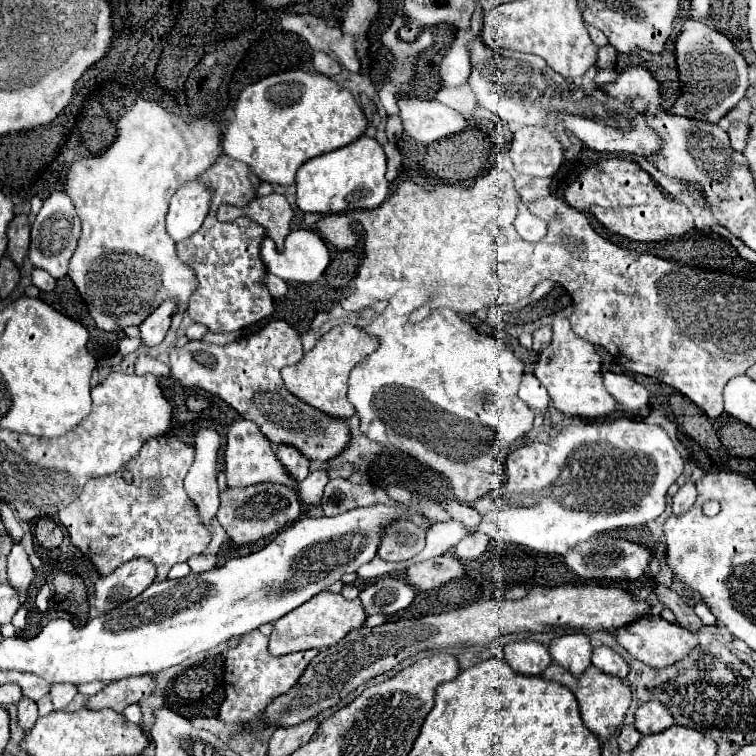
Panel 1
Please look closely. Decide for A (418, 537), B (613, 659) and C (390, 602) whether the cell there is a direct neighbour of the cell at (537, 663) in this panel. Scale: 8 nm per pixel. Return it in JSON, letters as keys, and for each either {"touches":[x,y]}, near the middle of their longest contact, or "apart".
{"A":"apart","B":"apart","C":"apart"}

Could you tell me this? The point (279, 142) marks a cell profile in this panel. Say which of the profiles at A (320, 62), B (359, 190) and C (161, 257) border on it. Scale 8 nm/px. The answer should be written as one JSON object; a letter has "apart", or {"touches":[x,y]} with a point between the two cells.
{"A":{"touches":[322,74]},"B":{"touches":[326,152]},"C":{"touches":[221,135]}}

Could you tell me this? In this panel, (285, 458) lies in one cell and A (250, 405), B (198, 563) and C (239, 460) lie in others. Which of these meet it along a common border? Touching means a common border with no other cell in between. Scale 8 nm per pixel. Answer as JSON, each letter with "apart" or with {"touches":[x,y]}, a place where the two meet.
{"A":{"touches":[295,448]},"B":"apart","C":{"touches":[283,467]}}

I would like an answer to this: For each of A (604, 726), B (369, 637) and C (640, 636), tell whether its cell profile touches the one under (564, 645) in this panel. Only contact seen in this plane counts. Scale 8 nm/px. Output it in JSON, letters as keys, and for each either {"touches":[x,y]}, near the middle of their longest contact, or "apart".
{"A":{"touches":[569,670]},"B":{"touches":[574,631]},"C":"apart"}

